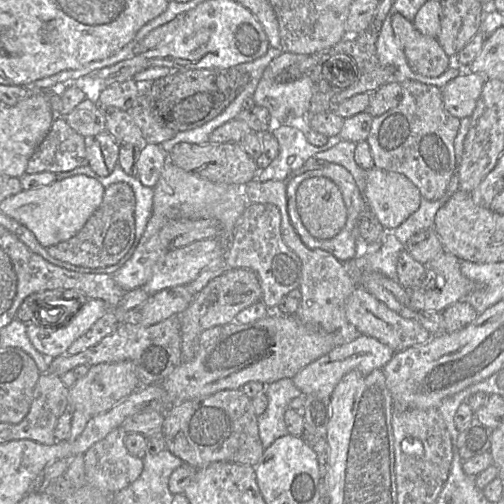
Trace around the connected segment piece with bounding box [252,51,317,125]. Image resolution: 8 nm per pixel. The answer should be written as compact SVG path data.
M283 51L278 57L274 58L264 69L256 90L252 94L255 105L267 108L275 125L300 124L300 122L304 121L309 114L310 99L317 91L317 85L313 83L309 74L286 82L276 81L276 76L292 65L298 57L297 54Z

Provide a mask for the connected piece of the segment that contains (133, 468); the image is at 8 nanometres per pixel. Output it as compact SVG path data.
M120 426L95 443L84 455L86 484L112 493L133 483L143 471L143 458L131 455L124 444L127 432Z

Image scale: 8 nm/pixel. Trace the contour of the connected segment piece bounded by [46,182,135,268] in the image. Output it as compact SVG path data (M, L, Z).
M125 182L113 183L105 188L102 203L76 235L46 249L52 257L77 266L97 268L114 265L133 243L134 211L135 195L131 186Z

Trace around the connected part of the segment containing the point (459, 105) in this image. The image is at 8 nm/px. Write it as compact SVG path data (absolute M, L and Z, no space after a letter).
M463 69L462 74L451 79L446 85L441 89L442 90L442 100L444 103L445 109L454 117L458 119L471 117L477 100L482 92L483 85L486 78L478 73L473 73Z

